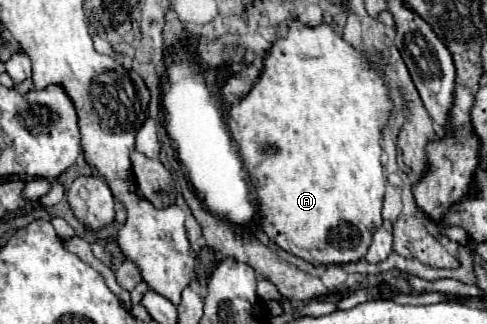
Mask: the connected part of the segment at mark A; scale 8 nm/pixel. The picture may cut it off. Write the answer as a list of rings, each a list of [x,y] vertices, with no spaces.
[[[298,20],[290,22],[288,28],[288,38],[286,40],[276,40],[270,54],[264,60],[264,72],[260,76],[260,80],[254,84],[254,88],[248,92],[248,96],[244,96],[230,112],[228,112],[228,128],[230,134],[234,138],[234,142],[240,148],[242,160],[244,160],[244,168],[250,174],[250,182],[254,184],[256,192],[258,192],[258,202],[260,202],[260,228],[262,232],[274,240],[274,244],[278,244],[282,250],[314,264],[348,264],[348,262],[356,262],[362,260],[366,256],[366,250],[372,242],[372,234],[382,226],[382,196],[384,196],[384,188],[386,188],[386,176],[384,176],[384,166],[380,162],[382,156],[382,148],[380,148],[380,132],[388,120],[388,114],[392,110],[390,98],[388,98],[388,88],[384,84],[384,80],[380,78],[378,70],[372,70],[364,64],[364,58],[342,38],[336,34],[334,24],[320,24],[316,28],[308,28],[302,26]]]

